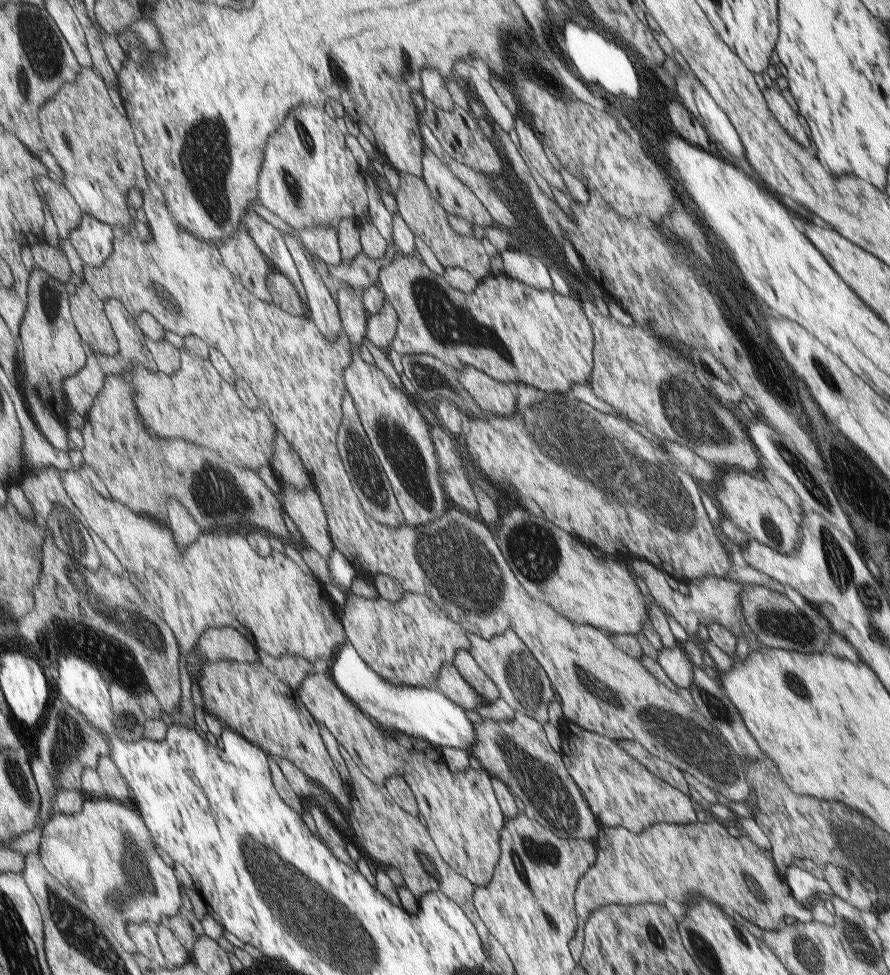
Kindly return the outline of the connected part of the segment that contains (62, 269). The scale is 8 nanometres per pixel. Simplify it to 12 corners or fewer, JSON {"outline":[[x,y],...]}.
{"outline":[[48,242],[32,247],[37,266],[62,283],[72,269],[66,252]]}

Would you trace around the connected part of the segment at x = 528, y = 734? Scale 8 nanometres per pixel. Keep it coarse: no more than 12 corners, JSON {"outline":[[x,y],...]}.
{"outline":[[544,725],[476,726],[473,754],[523,814],[594,842],[593,810]]}

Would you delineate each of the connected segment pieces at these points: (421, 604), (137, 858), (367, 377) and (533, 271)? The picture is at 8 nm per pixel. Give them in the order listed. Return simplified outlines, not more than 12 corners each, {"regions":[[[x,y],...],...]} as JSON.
{"regions":[[[354,582],[349,641],[394,684],[436,689],[464,626],[429,596]],[[129,801],[54,813],[39,855],[129,953],[184,908]],[[358,354],[346,371],[405,524],[444,512],[433,434]],[[527,249],[504,250],[504,272],[554,292],[548,269]]]}

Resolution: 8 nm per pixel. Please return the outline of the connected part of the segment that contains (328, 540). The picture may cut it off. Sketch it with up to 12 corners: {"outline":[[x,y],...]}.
{"outline":[[282,487],[304,542],[334,554],[326,508],[315,488]]}

